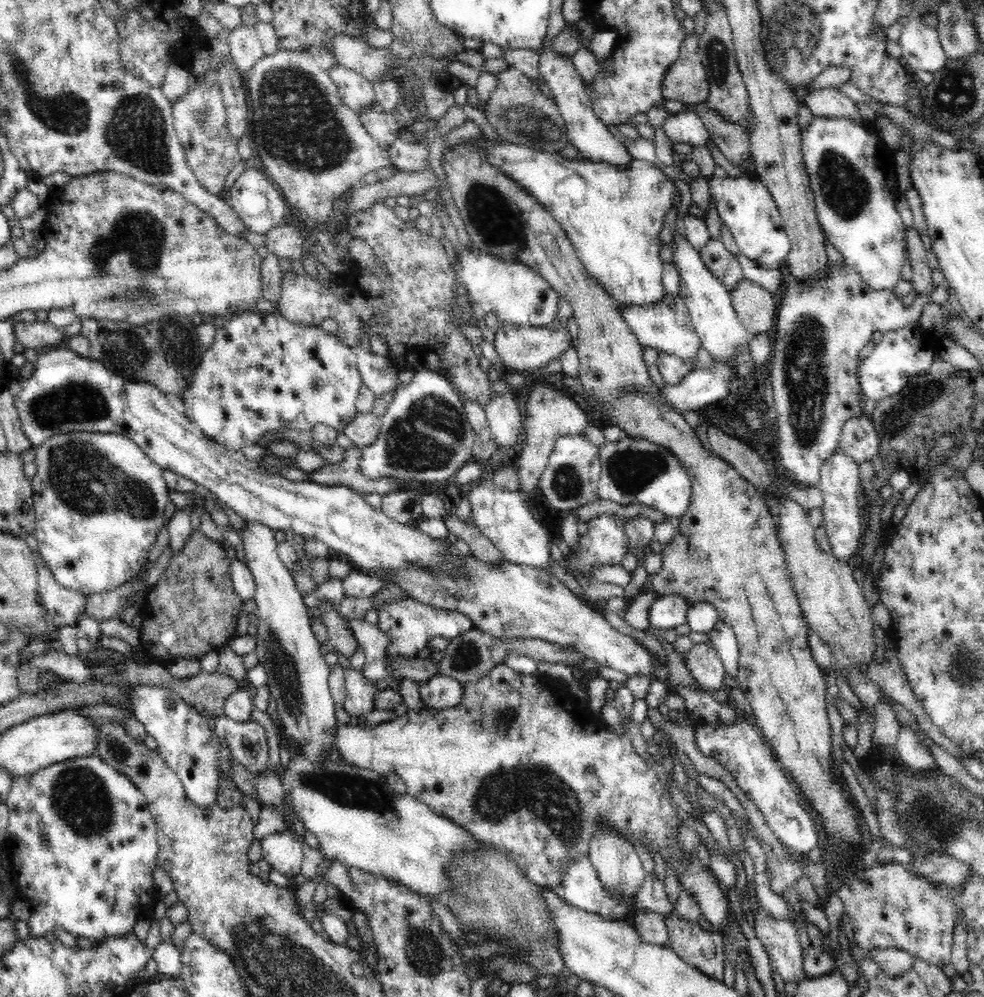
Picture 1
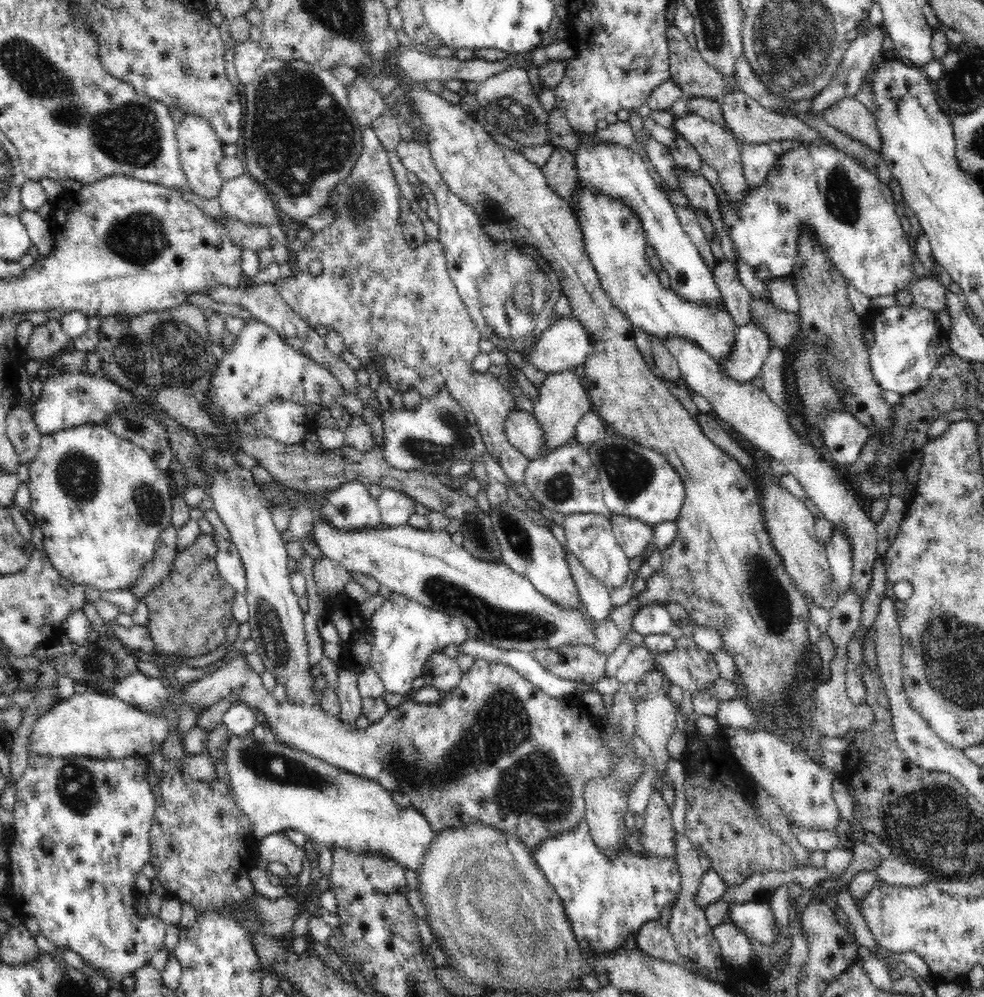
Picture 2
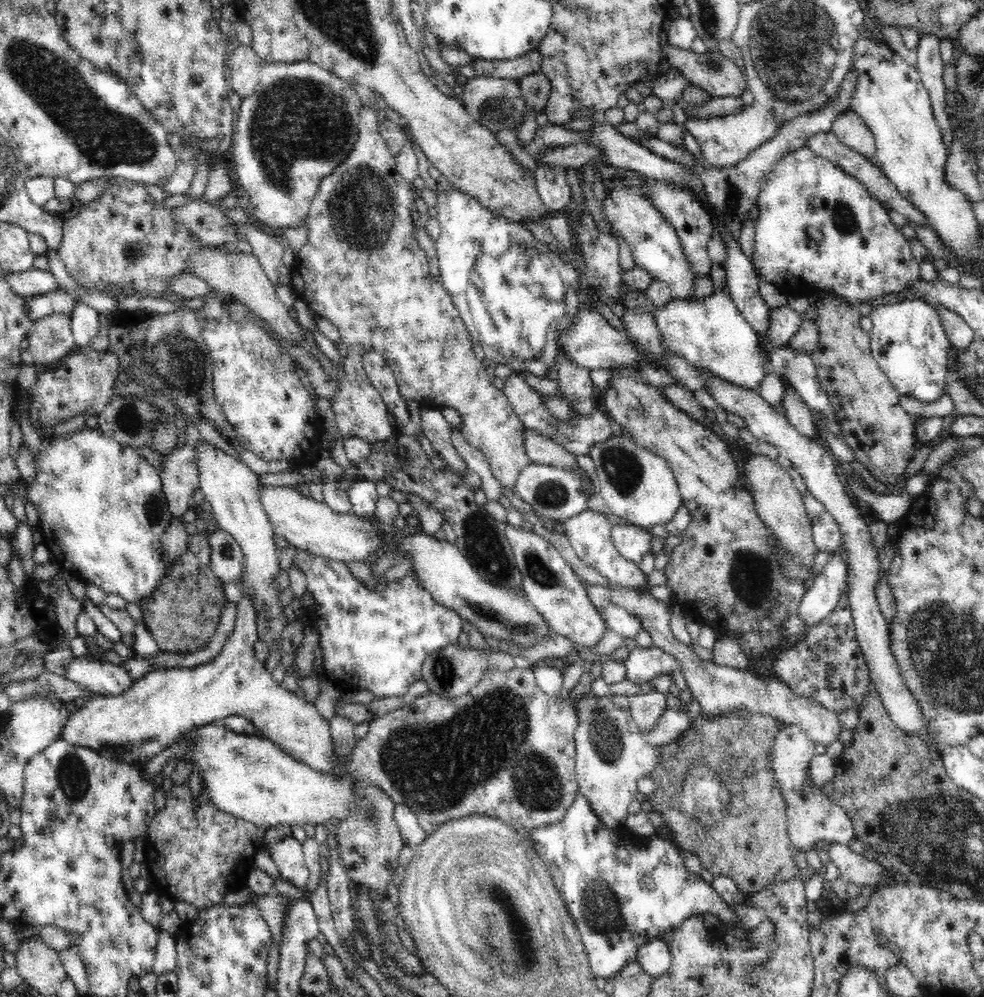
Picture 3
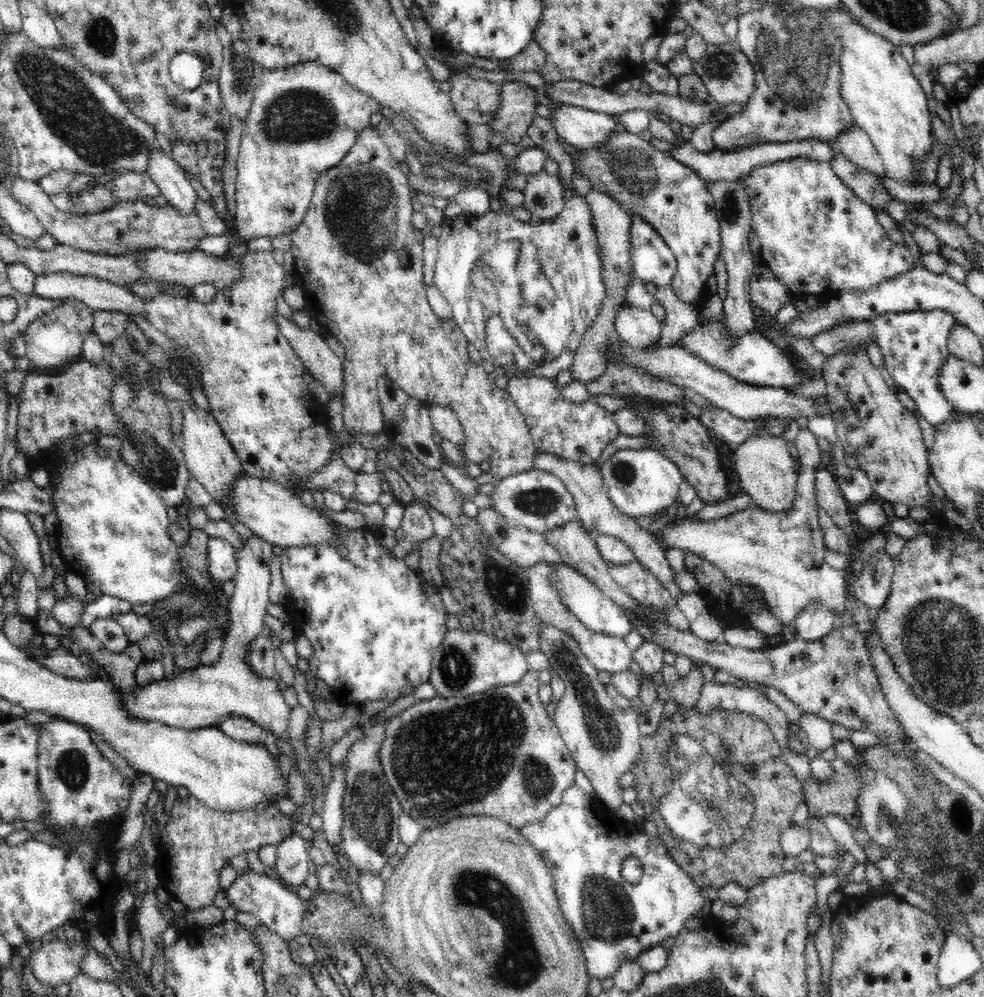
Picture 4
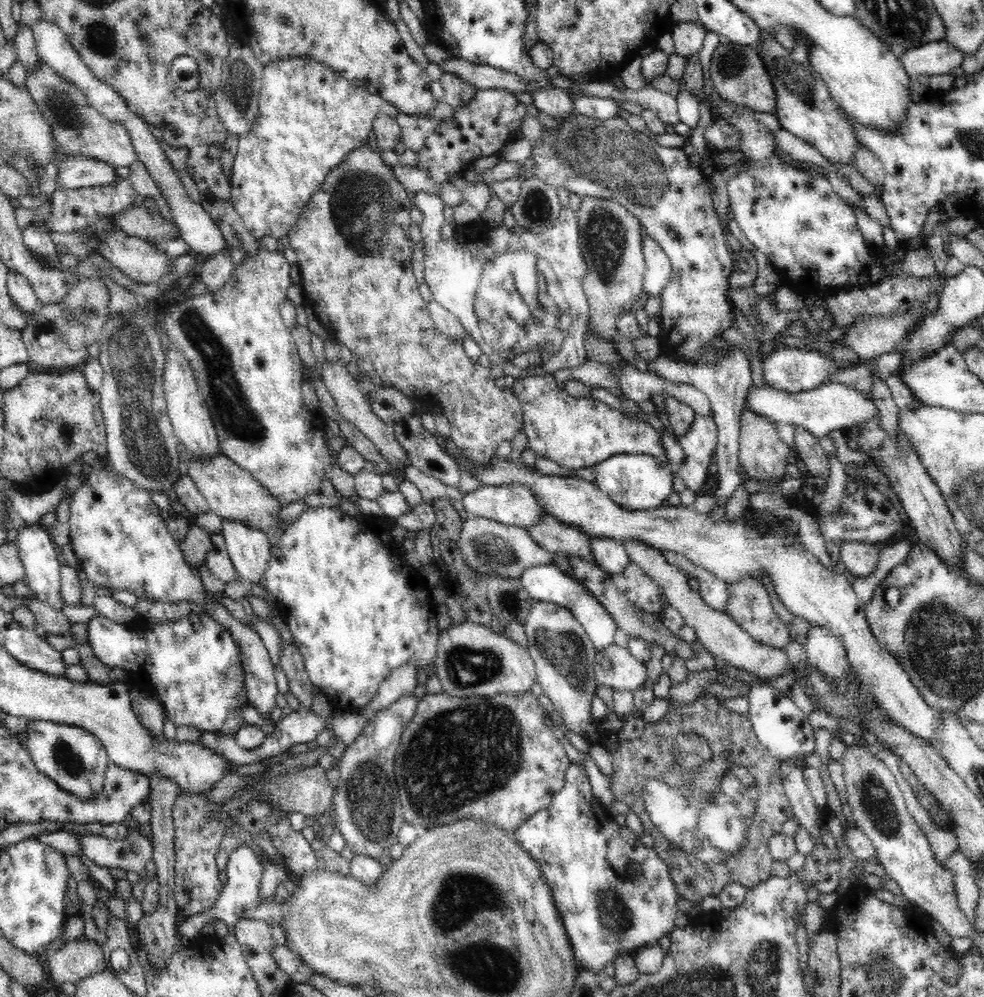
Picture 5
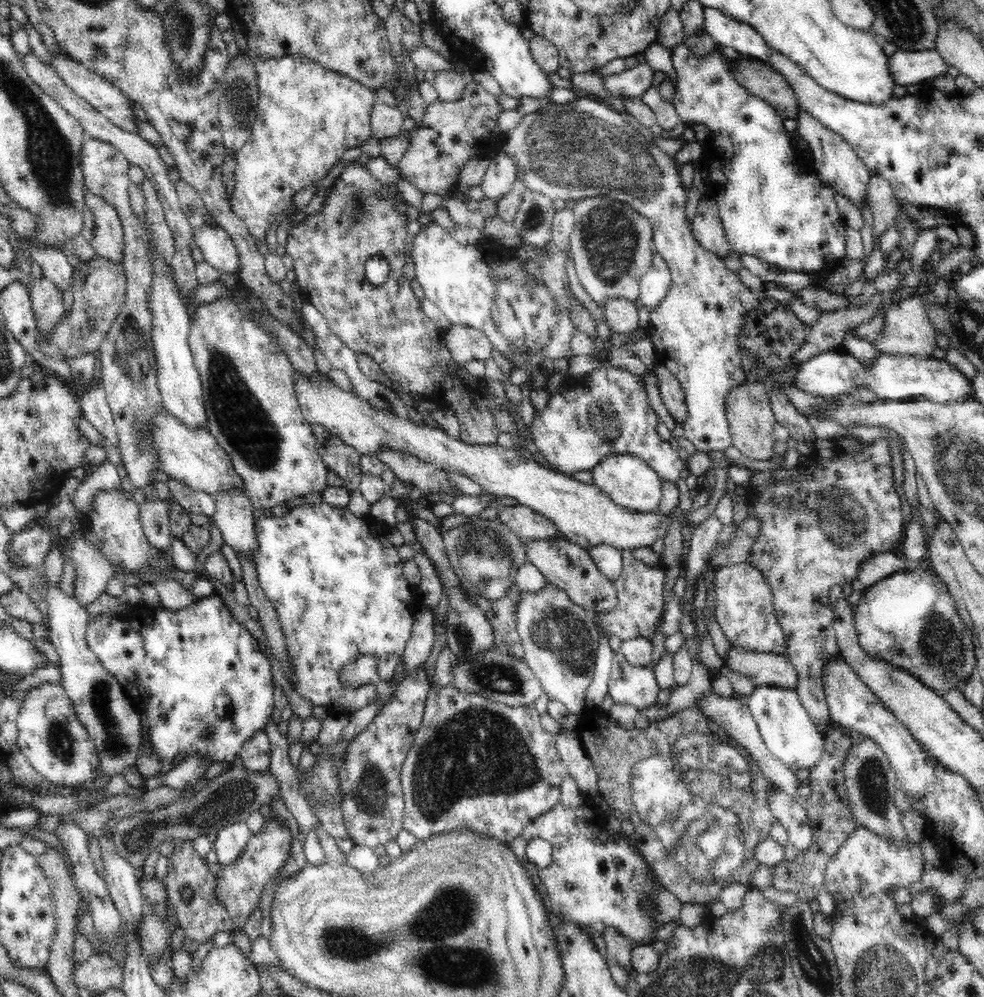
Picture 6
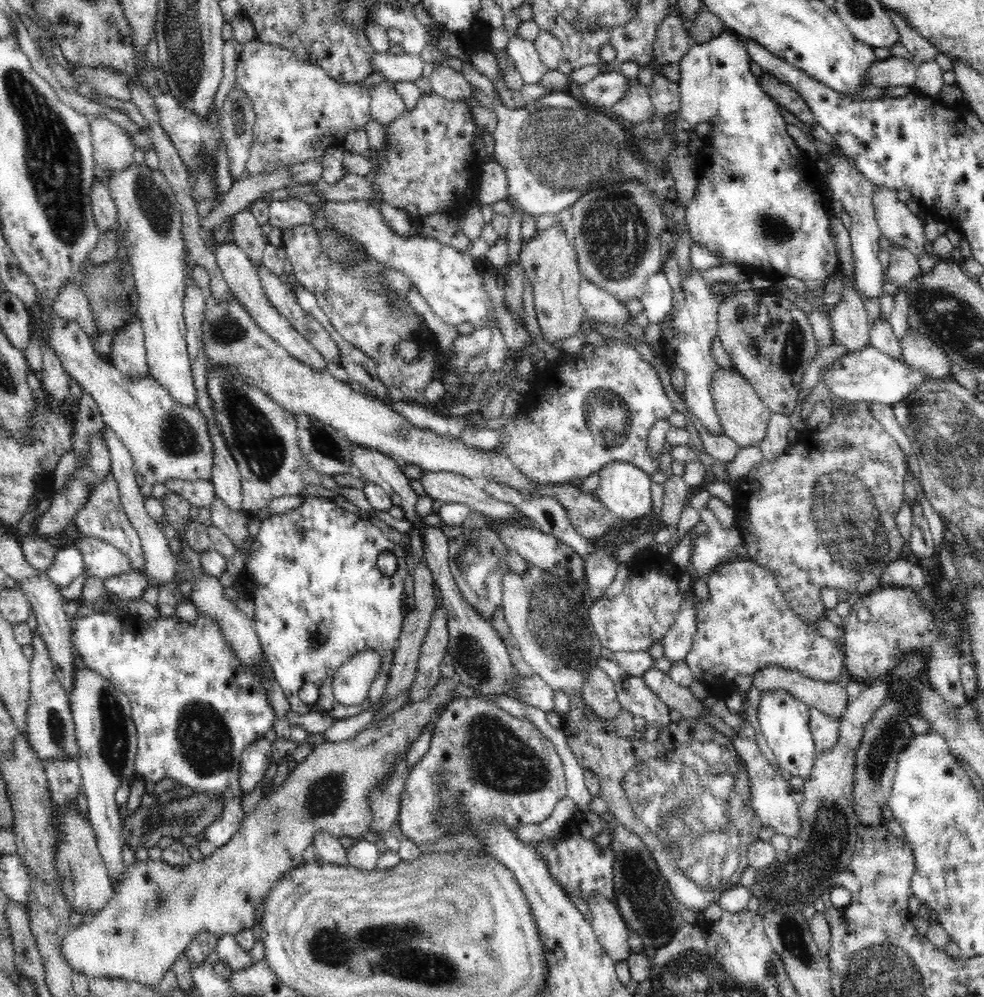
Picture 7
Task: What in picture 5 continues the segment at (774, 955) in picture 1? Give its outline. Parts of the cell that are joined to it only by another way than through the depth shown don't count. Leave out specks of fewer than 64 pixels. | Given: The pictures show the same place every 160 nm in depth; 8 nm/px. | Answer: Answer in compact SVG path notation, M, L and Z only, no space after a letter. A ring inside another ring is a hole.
M572 763L565 772L564 786L554 795L550 808L528 817L512 834L544 871L577 965L596 974L602 974L606 964L613 963L618 954L634 954L642 947L659 945L660 939L670 937L677 928L674 920L678 916L678 900L681 899L668 865L654 847L646 847L640 841L640 835L626 824L618 825L614 820L615 816L594 797L584 765ZM631 862L644 865L640 882L632 882L627 877L626 869Z

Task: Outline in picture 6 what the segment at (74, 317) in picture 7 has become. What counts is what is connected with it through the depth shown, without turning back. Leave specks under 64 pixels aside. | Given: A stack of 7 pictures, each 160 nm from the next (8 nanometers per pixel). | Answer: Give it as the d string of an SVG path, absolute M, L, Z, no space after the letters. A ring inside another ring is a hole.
M32 243L27 244L28 252L32 255L32 259L40 265L43 276L58 285L60 291L68 290L68 285L72 283L74 268L68 263L66 256L60 252L58 248L38 248Z

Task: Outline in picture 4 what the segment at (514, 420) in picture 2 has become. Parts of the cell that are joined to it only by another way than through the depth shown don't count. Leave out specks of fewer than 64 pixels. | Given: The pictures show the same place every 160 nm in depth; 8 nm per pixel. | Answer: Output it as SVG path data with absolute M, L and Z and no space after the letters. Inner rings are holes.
M544 452L537 454L533 464L539 470L554 474L554 476L565 484L568 491L573 495L581 526L586 531L592 532L594 535L614 536L622 540L634 553L634 559L642 563L650 573L656 576L674 600L678 600L684 594L673 581L676 572L668 564L668 559L665 555L665 546L658 545L655 535L648 532L648 530L644 530L644 528L640 528L636 520L622 515L615 508L608 497L608 489L603 481L601 472L595 468L594 464L569 463L568 460L560 460L556 456L545 454Z

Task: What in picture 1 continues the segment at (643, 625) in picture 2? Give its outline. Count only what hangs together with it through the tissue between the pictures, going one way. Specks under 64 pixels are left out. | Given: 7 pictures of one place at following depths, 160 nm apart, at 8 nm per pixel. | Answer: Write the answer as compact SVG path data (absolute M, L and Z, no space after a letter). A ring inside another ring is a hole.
M662 596L651 605L648 612L649 628L676 628L687 623L689 603L681 596Z

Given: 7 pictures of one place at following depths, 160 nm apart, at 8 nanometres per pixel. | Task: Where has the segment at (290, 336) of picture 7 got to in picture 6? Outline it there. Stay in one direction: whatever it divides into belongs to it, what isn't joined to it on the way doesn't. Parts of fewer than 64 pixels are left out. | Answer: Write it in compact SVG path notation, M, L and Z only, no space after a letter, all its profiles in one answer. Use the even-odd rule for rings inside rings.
M204 223L203 227L193 231L194 245L202 251L205 261L221 273L240 270L238 250L230 235L220 226Z

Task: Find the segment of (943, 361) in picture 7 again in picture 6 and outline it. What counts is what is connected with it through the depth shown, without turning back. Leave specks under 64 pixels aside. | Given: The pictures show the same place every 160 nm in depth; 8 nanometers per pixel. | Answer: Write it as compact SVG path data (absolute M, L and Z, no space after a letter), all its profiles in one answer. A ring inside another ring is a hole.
M920 294L890 305L885 312L884 328L881 335L871 342L877 352L900 356L932 357L932 350L937 346L934 337L936 331L924 308L926 305L922 303Z

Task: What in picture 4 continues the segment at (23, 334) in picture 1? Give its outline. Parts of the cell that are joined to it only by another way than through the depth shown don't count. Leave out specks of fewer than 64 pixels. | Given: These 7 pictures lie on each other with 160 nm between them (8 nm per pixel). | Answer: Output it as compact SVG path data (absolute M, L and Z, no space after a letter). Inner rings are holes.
M64 298L54 310L45 312L26 329L24 338L27 344L26 355L36 366L62 366L80 358L86 333L93 329L93 308L86 306L81 300Z

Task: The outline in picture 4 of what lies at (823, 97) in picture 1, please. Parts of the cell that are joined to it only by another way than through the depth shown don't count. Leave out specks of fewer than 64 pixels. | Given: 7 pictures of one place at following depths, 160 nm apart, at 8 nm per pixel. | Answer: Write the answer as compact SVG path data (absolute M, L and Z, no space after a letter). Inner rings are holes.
M854 123L852 128L844 131L834 144L846 155L848 160L854 164L878 175L886 177L886 171L881 156L875 149L871 138L866 131L858 128Z

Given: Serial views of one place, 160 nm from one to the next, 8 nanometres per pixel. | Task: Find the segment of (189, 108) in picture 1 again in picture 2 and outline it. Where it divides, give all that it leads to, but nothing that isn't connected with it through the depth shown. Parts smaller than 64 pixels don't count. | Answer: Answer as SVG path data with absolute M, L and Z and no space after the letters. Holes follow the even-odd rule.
M194 114L184 116L175 126L175 135L179 146L182 169L184 169L185 182L195 194L211 199L220 194L220 188L225 183L218 171L218 164L225 154L222 149L222 142L210 126L200 116Z

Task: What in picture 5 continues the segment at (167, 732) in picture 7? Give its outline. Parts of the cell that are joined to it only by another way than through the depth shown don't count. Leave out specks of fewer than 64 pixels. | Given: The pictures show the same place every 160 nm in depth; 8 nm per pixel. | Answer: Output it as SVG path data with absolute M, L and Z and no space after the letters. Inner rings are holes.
M190 612L186 618L176 620L176 622L164 622L164 624L147 623L147 628L144 632L142 630L130 630L130 626L118 624L100 614L90 619L87 624L88 642L96 658L108 666L108 668L114 670L116 676L129 681L133 688L144 691L148 697L156 699L156 702L160 703L162 708L165 707L164 714L172 720L175 726L188 726L190 724L190 726L196 726L196 728L204 730L202 734L212 732L213 735L236 736L236 732L240 730L240 727L246 725L246 722L242 722L242 718L236 712L236 708L240 704L248 702L248 705L250 705L249 700L246 700L246 692L244 692L244 681L246 680L244 680L242 652L239 652L239 643L232 636L232 633L228 632L218 620L215 620L215 617L208 616L206 613L195 614ZM243 842L238 848L228 854L228 864L225 868L228 880L223 884L223 890L220 891L219 898L216 899L215 905L204 912L187 917L182 923L176 925L177 939L186 939L192 942L199 934L204 925L212 920L221 920L227 926L236 924L242 919L264 920L268 924L276 924L281 927L281 921L284 920L283 902L279 902L270 895L266 899L260 897L260 880L263 876L263 868L254 854L252 847Z

